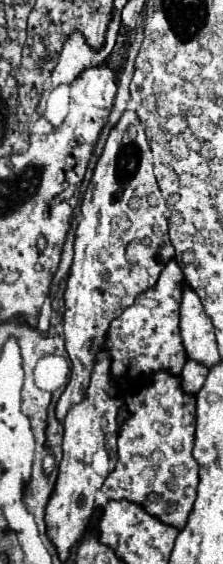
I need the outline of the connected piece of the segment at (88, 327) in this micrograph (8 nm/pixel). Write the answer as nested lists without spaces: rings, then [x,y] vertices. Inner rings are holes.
[[[125,111],[107,137],[103,155],[83,195],[81,221],[75,231],[75,257],[63,295],[65,349],[71,359],[71,377],[57,401],[55,415],[59,421],[65,419],[73,405],[85,399],[109,323],[133,305],[137,295],[151,289],[167,261],[173,259],[175,249],[167,235],[165,209],[167,205],[153,175],[145,129],[137,113]]]

